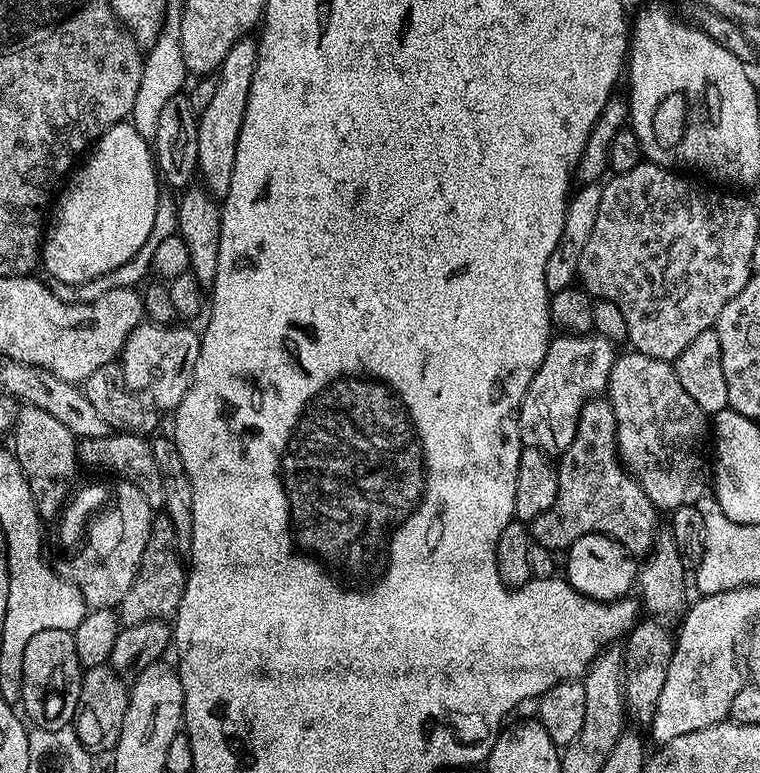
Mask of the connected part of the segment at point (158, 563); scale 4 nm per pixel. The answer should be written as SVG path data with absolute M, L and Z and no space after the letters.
M160 514L153 519L150 539L146 542L146 550L142 550L142 562L138 566L138 574L134 578L134 586L126 590L126 598L118 605L121 625L150 622L151 620L168 620L175 617L178 606L182 602L186 564L180 561L182 545L176 536L174 522L167 514Z

